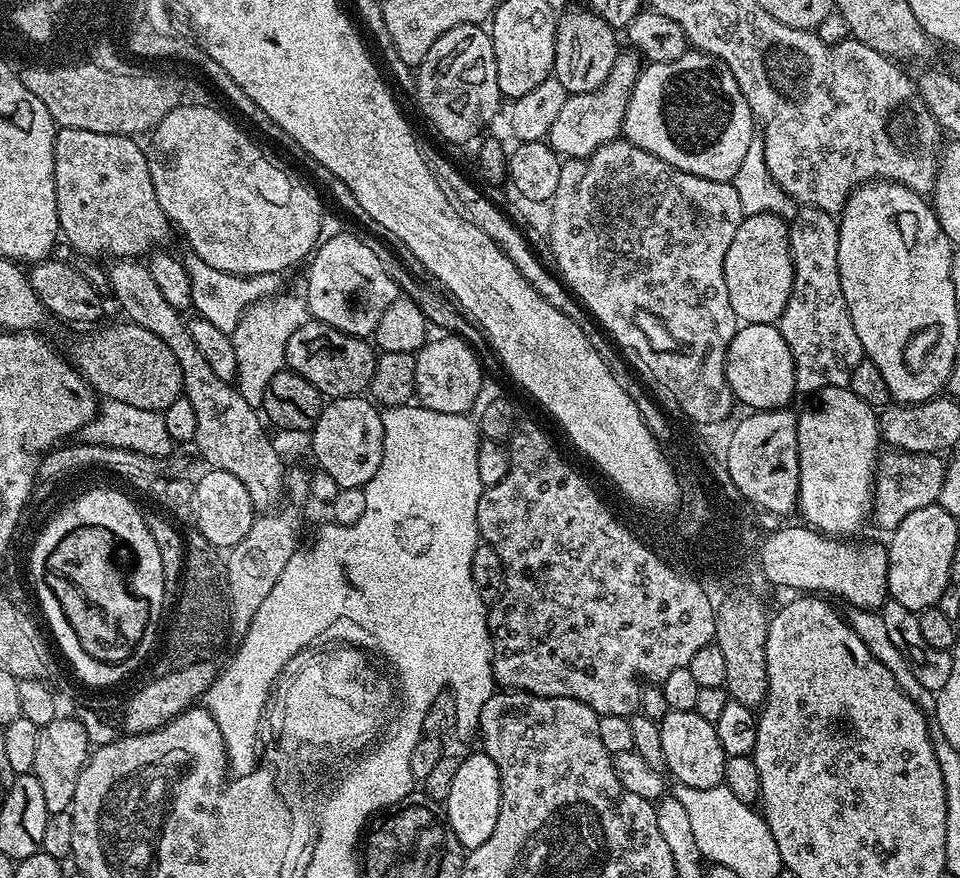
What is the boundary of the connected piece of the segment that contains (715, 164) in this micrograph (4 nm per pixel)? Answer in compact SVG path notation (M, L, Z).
M685 50L681 56L674 58L674 62L658 62L641 67L640 74L634 82L634 90L630 94L630 102L626 106L622 136L634 146L646 149L650 155L662 158L662 162L670 162L670 166L674 166L678 170L686 170L698 178L730 182L734 178L734 174L738 174L738 166L742 166L742 158L746 158L746 150L750 150L750 142L754 138L754 117L742 90L738 90L738 82L734 82L734 74L730 74L730 70L721 60L716 60L704 52Z

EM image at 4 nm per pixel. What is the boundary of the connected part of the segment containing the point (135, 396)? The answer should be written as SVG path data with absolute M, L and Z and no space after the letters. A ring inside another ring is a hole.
M131 322L116 324L113 328L104 328L101 332L92 332L84 336L72 348L71 363L84 381L91 386L92 391L104 400L126 402L126 406L138 406L138 410L150 410L163 413L170 402L174 402L183 393L182 370L178 366L178 358L170 354L166 342L162 338L154 338L150 330L142 330L142 326Z

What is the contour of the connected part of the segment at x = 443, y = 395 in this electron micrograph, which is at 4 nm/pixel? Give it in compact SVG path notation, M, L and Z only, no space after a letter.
M442 334L425 341L415 353L416 398L421 407L438 413L465 415L473 407L484 379L481 359L468 343L457 336Z

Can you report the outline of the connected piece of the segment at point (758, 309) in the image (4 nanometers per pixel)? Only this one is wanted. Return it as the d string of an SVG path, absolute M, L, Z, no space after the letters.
M774 213L745 215L744 221L738 226L738 234L734 234L734 242L730 242L730 250L726 250L724 277L726 294L730 294L730 306L734 306L734 314L741 325L776 324L779 321L786 310L794 282L794 266L788 252L788 224L783 217Z

